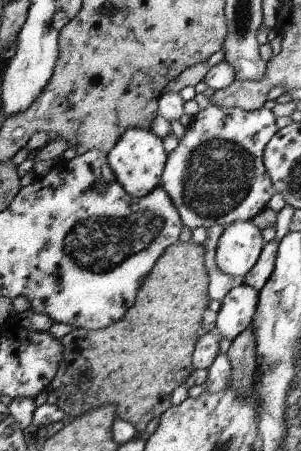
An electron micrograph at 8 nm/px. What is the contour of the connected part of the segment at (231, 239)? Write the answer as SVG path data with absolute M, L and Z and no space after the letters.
M237 221L222 231L215 248L215 263L240 281L254 266L263 250L262 231L252 221Z

